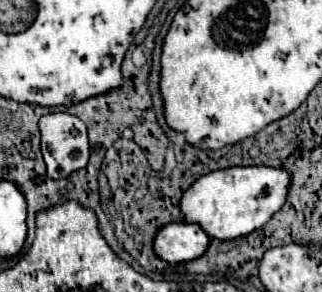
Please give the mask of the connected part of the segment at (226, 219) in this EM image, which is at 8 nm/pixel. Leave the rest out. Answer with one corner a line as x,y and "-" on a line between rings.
232,166
198,178
180,198
186,222
196,222
210,238
232,240
262,228
286,202
290,174
284,168

